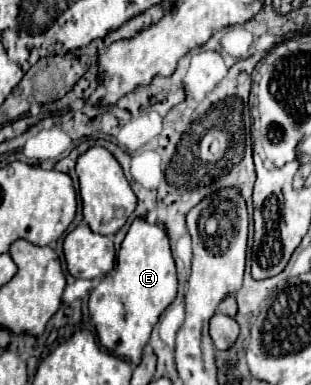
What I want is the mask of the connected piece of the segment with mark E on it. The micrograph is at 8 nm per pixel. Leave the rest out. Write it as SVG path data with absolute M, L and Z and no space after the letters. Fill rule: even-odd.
M135 218L121 242L117 254L117 264L89 296L89 314L95 324L99 342L103 348L111 350L115 356L141 362L143 346L147 344L153 326L157 324L161 312L177 296L177 276L175 260L171 256L169 236L163 224L149 224L145 218Z

